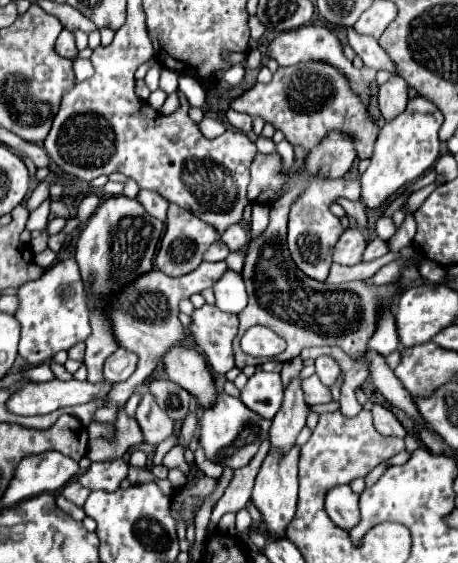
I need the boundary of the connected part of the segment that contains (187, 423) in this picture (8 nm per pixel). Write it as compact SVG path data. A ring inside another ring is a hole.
M199 403L197 404L197 411L195 413L189 413L181 428L180 444L182 445L184 450L189 448L191 438L193 437L197 428L198 412L201 411L201 406L199 405Z

